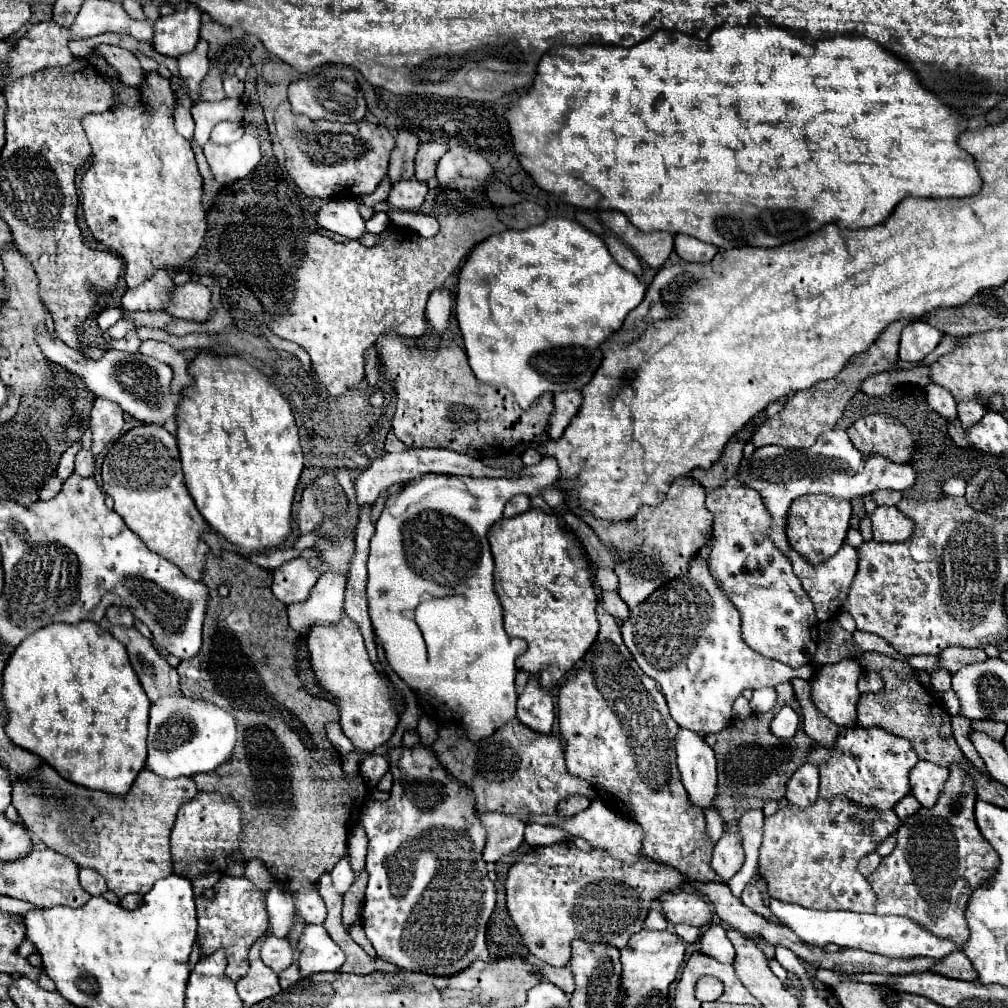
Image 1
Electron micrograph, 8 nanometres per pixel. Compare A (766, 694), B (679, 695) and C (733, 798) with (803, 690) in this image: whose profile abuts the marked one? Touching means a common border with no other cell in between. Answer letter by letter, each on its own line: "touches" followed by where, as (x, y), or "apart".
A: apart
B: touches (801, 678)
C: touches (794, 693)

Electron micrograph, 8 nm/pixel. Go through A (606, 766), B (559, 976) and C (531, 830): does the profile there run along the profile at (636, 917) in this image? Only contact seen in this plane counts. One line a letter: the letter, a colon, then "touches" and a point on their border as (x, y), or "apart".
A: touches (668, 865)
B: touches (552, 965)
C: touches (551, 844)

